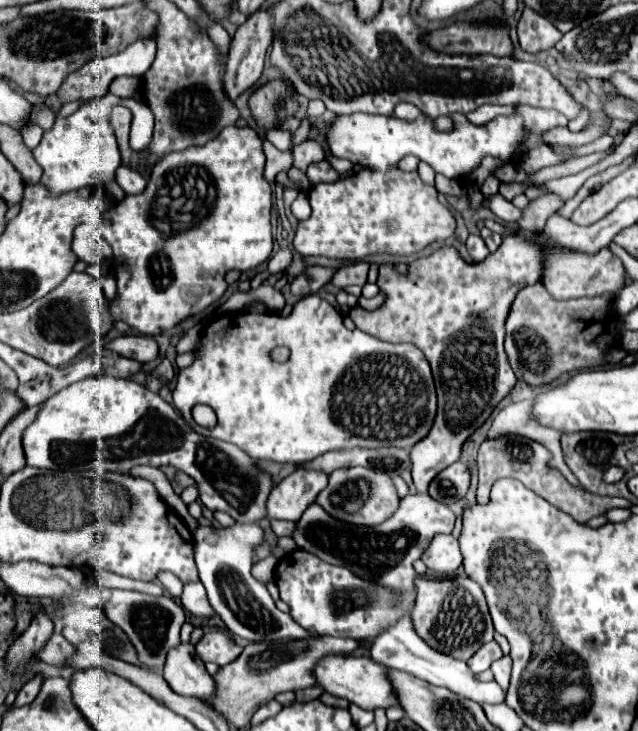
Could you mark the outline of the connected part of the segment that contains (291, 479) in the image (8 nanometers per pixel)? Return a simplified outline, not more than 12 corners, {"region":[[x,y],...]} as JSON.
{"region":[[296,469],[268,497],[268,519],[298,521],[328,485]]}

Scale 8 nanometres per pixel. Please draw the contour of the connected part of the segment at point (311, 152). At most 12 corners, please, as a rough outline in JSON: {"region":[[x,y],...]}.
{"region":[[318,143],[294,147],[294,167],[306,171],[310,163],[324,159]]}

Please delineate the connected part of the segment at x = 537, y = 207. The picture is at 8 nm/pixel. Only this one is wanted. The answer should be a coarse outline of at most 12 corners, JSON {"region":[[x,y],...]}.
{"region":[[556,193],[542,195],[522,209],[516,221],[526,231],[540,233],[546,219],[564,201]]}

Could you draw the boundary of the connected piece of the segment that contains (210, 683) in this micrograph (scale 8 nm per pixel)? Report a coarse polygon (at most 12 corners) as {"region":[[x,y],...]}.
{"region":[[194,645],[168,651],[164,679],[178,695],[206,699],[214,679]]}

